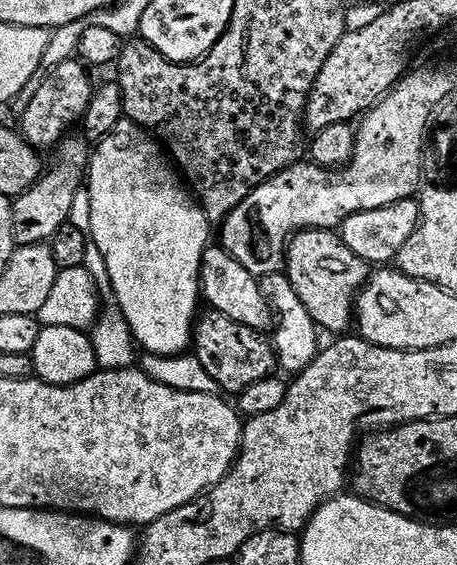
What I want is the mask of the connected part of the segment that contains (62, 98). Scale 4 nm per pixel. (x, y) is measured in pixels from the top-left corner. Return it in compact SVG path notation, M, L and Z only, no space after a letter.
M70 58L59 62L55 70L45 73L35 89L31 102L27 102L25 109L19 113L19 131L26 142L38 150L48 149L56 145L62 136L70 131L69 128L78 123L85 115L85 107L93 96L94 81L89 81L86 65L80 59Z

